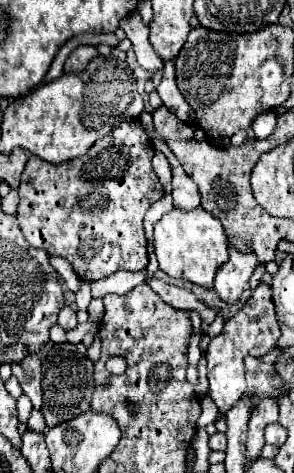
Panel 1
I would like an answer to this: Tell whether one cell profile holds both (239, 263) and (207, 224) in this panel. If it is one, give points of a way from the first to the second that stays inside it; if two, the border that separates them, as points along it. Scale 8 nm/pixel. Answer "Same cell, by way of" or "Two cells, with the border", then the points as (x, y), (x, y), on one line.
Two cells, with the border (213, 287), (214, 278), (216, 277), (218, 268), (229, 260), (229, 243)

